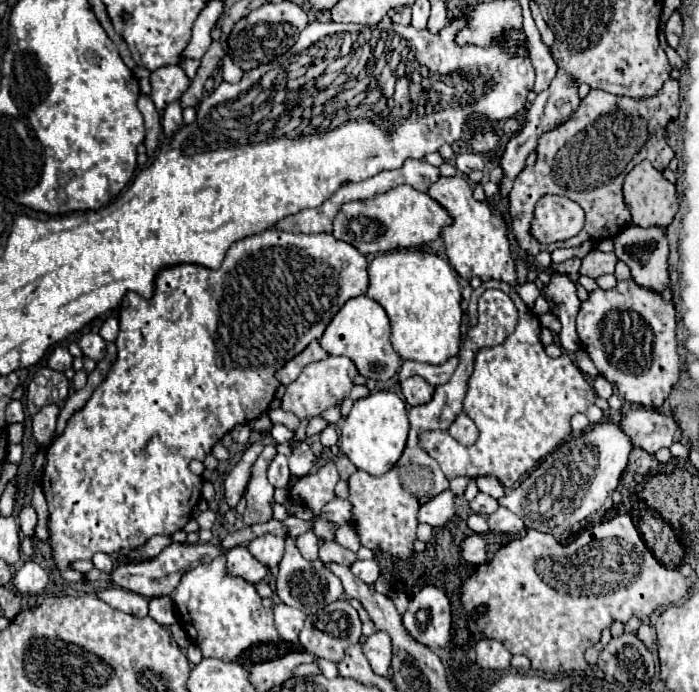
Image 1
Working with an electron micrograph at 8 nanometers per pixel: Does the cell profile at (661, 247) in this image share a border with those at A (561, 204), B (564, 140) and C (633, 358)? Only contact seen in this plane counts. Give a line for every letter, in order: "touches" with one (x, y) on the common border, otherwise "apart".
A: apart
B: touches (622, 230)
C: touches (648, 288)

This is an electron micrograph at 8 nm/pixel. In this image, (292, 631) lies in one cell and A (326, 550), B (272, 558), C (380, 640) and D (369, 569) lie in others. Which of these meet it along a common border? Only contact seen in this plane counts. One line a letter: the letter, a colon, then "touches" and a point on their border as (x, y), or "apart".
A: apart
B: apart
C: apart
D: apart

